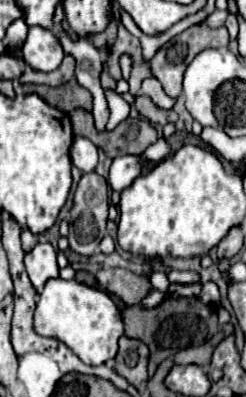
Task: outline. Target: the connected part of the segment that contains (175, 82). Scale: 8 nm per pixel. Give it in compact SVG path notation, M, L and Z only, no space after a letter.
M204 23L194 25L158 49L150 61L152 75L162 83L164 93L176 99L182 91L182 75L190 61L204 49L218 49L224 45L228 45L226 27L210 29Z

